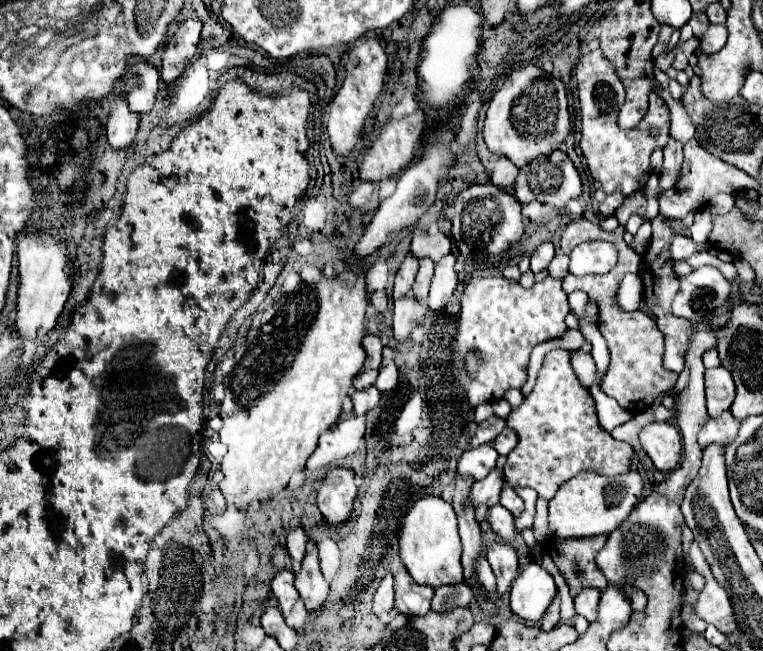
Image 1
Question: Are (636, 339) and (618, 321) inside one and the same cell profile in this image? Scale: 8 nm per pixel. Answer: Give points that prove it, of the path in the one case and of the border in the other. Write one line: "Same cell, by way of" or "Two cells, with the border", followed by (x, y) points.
Same cell, by way of (626, 332)

